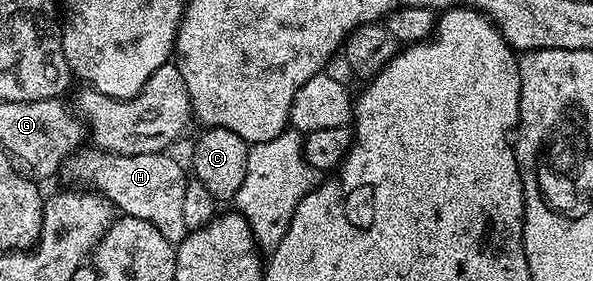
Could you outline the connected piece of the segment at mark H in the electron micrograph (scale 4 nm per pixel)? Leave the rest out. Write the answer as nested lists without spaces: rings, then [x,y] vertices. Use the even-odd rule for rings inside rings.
[[[82,147],[63,162],[59,177],[73,187],[88,187],[106,197],[114,210],[135,219],[147,219],[159,227],[163,239],[180,243],[186,235],[183,223],[183,191],[187,173],[168,152],[147,155],[119,155],[106,149]]]

